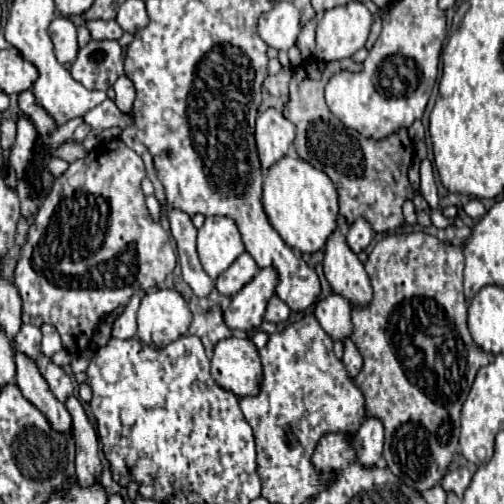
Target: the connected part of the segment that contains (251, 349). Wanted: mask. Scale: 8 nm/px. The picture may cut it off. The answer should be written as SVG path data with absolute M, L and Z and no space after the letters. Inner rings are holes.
M240 337L220 341L212 357L212 379L238 399L258 395L262 367L256 345L250 339Z

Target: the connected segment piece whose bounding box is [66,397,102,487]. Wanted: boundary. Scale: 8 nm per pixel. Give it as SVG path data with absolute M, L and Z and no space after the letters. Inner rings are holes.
M70 397L66 401L66 409L72 415L72 429L76 439L76 479L78 483L82 483L82 487L88 487L102 473L98 459L98 435L76 397Z

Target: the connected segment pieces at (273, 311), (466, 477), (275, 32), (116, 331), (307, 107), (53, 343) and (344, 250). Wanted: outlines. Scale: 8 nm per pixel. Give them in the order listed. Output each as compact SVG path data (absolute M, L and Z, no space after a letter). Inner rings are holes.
M274 295L274 297L268 301L264 319L270 321L270 323L282 323L282 321L286 321L288 317L290 317L290 309L288 309L288 305L286 305L278 295Z
M458 467L458 469L452 469L452 471L448 471L446 475L444 475L444 479L442 479L442 489L446 491L446 493L456 493L458 497L462 497L464 495L464 491L466 491L466 487L470 485L470 481L472 481L472 473L466 469L466 467Z
M286 1L276 3L274 9L262 15L258 21L258 35L266 45L278 51L288 51L294 47L300 29L300 11Z
M134 295L134 299L130 299L130 303L126 305L124 313L114 321L114 329L112 329L112 337L120 339L120 341L128 341L136 335L136 311L140 305L140 295Z
M342 59L338 63L302 63L292 73L290 101L284 105L284 117L296 127L294 149L298 157L326 173L336 185L340 195L340 215L344 215L350 225L362 217L376 233L388 233L402 227L402 205L408 199L414 199L414 191L408 181L408 167L414 157L414 145L406 131L400 131L398 135L382 141L364 139L358 135L358 131L348 129L338 119L334 119L334 115L330 115L330 109L324 101L324 87L332 75L344 69L362 71L362 65L352 63L352 59Z
M42 325L42 353L46 357L52 357L56 351L62 349L60 335L52 325Z
M340 227L324 247L324 275L332 291L350 301L352 307L366 307L372 301L372 285L358 257L346 247Z

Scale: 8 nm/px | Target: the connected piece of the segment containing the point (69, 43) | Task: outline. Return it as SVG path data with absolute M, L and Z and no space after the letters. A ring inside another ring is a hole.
M56 17L50 23L50 37L54 43L56 59L60 63L72 63L76 59L76 53L78 53L78 43L76 43L78 29L76 29L76 25L66 17Z

